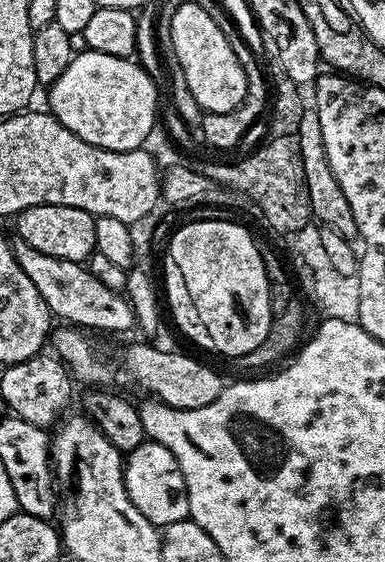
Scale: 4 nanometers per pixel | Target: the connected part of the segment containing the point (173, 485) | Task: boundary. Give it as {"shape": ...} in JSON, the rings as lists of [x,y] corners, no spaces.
{"shape":[[[144,440],[132,453],[126,454],[123,466],[123,482],[133,499],[133,507],[145,515],[157,527],[166,527],[178,521],[188,520],[189,495],[183,487],[183,476],[177,459],[157,441]]]}

